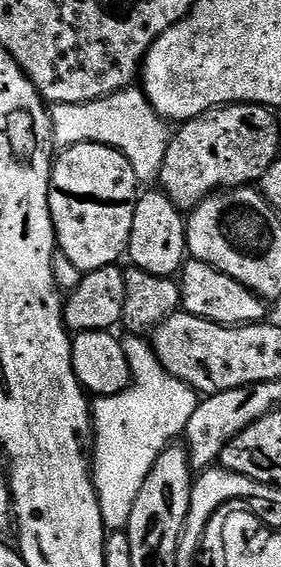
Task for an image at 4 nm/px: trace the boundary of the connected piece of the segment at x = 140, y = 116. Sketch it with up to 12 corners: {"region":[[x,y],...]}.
{"region":[[137,87],[50,109],[60,150],[121,150],[157,181],[171,140]]}

